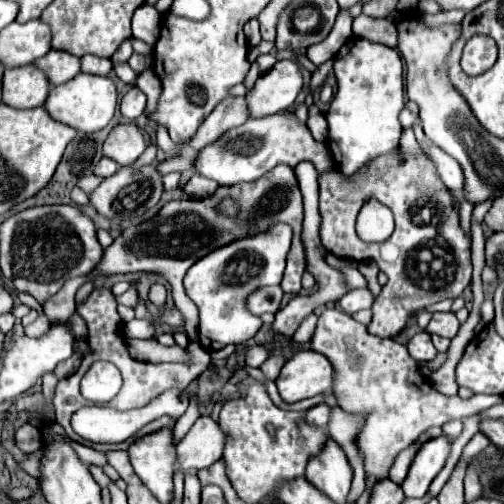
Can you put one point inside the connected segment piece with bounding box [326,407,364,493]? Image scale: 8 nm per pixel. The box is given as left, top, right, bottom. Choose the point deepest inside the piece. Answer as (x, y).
(342, 427)

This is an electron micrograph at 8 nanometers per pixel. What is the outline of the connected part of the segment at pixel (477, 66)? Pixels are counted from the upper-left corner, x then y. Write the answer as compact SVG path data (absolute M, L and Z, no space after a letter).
M474 35L464 47L462 69L468 75L480 75L488 71L496 63L496 59L498 59L496 43L486 35Z

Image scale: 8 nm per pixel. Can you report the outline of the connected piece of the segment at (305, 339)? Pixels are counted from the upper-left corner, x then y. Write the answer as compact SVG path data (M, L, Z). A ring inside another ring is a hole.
M314 313L308 315L302 321L302 325L298 327L298 331L294 333L294 341L298 341L298 343L310 343L310 339L314 335L314 329L316 329L316 321L318 321L318 317Z

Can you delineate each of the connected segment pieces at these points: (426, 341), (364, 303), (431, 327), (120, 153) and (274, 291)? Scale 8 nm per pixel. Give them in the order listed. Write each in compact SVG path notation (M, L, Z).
M420 331L420 333L416 333L410 341L408 341L408 353L410 353L410 357L414 357L416 361L420 361L420 363L426 363L426 361L430 361L430 359L434 359L436 357L436 349L432 347L432 341L430 341L430 335L426 333L426 331Z
M362 287L362 289L354 289L354 291L348 291L344 297L340 297L338 305L342 307L342 311L346 313L356 313L360 309L370 309L374 303L374 295L370 293L368 287Z
M434 313L430 323L426 325L428 333L436 333L436 335L448 337L448 339L452 339L458 333L458 329L460 329L460 323L454 313Z
M134 123L116 125L104 141L104 157L114 159L118 165L134 163L146 149L144 137Z
M280 285L258 287L246 297L246 307L254 315L276 313L281 308L284 292Z

